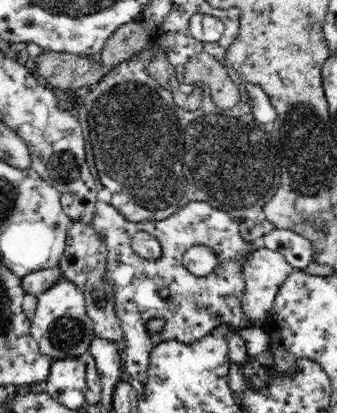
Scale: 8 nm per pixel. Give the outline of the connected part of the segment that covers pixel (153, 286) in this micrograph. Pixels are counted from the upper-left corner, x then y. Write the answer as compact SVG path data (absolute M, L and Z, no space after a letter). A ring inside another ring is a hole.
M98 201L91 223L108 249L105 277L115 297L116 313L123 330L121 359L126 363L126 371L132 379L145 384L150 354L158 343L178 340L192 344L222 323L238 329L263 328L265 325L264 320L258 322L246 317L241 308L245 290L241 261L260 248L260 244L245 242L240 237L239 221L222 208L214 208L207 202L190 201L168 218L136 223L130 222L110 203ZM140 231L148 232L148 235L158 240L162 247L160 258L147 260L133 252L132 238ZM197 245L204 245L216 253L220 266L214 274L199 277L184 267L184 254ZM150 319L164 319L164 328L154 336L145 329Z

